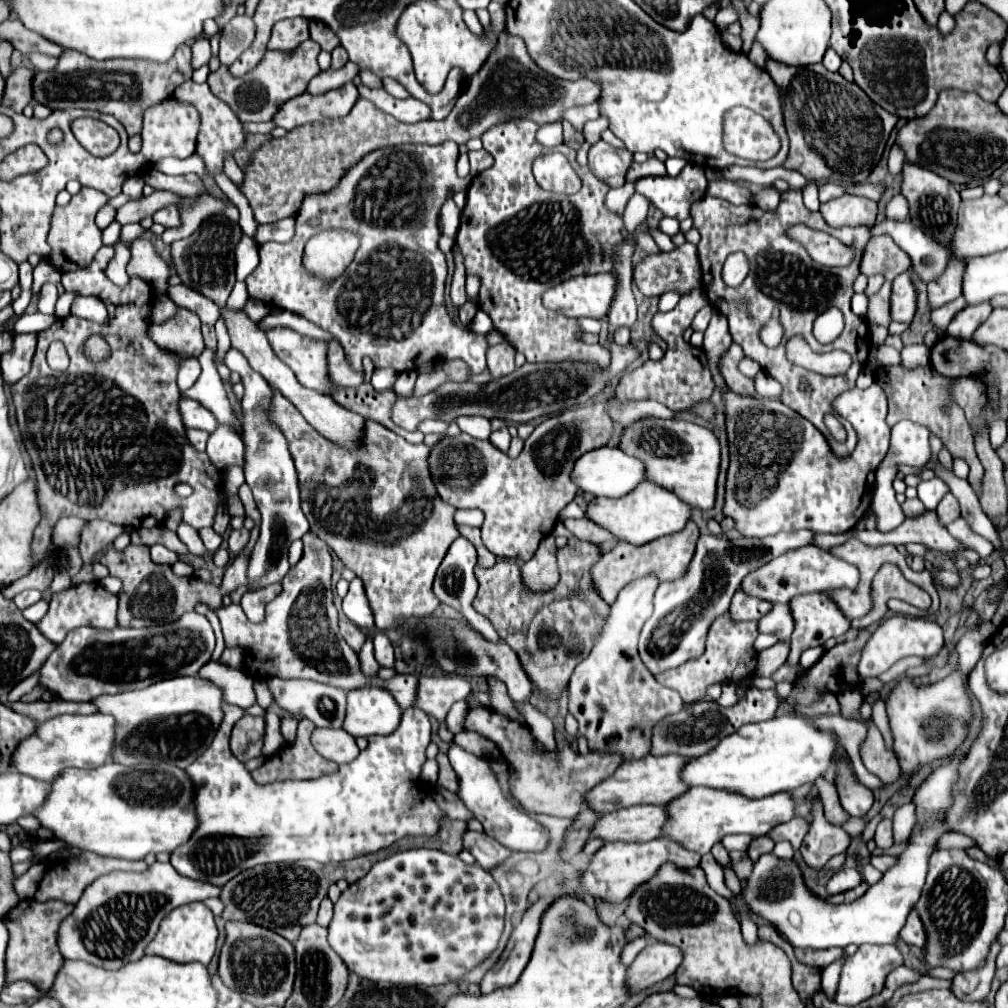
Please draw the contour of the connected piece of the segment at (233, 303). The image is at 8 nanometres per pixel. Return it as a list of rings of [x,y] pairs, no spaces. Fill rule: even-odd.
[[[236,281],[228,301],[226,301],[226,309],[230,311],[240,311],[244,307],[244,303],[248,301],[248,291],[246,291],[246,283],[244,281]]]

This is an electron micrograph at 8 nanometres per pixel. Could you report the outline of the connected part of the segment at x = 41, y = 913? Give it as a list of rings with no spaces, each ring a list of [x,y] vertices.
[[[24,899],[4,917],[4,923],[10,931],[6,951],[6,981],[26,979],[42,993],[48,993],[52,989],[54,979],[64,965],[64,957],[58,951],[58,931],[64,917],[68,917],[72,911],[74,905],[60,901],[34,903],[32,899]]]

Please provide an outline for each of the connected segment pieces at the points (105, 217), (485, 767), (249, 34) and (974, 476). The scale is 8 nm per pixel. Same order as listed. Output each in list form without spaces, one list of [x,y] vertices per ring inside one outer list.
[[[106,203],[106,205],[98,211],[98,215],[96,215],[96,225],[98,225],[100,229],[106,229],[106,227],[114,221],[114,215],[116,215],[116,209],[114,209],[110,203]]]
[[[456,743],[450,745],[448,749],[448,757],[450,763],[454,767],[454,771],[458,773],[458,781],[460,781],[460,799],[468,805],[468,809],[472,809],[474,817],[484,825],[484,833],[494,837],[496,841],[500,841],[504,847],[512,849],[512,851],[534,851],[534,853],[542,853],[548,847],[548,833],[544,831],[544,827],[532,819],[514,799],[510,793],[506,793],[500,787],[500,781],[494,773],[494,769],[490,767],[490,761],[484,757],[476,757],[468,751],[464,751],[462,747],[458,747]]]
[[[236,15],[222,31],[220,37],[220,63],[230,67],[254,41],[254,19],[248,15]]]
[[[880,367],[880,373],[876,373],[876,381],[884,389],[888,397],[888,425],[896,425],[902,419],[918,421],[922,425],[928,425],[934,435],[938,435],[944,443],[944,447],[954,455],[962,457],[972,469],[968,475],[968,483],[972,485],[974,493],[980,497],[980,483],[984,477],[984,467],[976,455],[974,441],[970,435],[970,426],[966,420],[964,411],[948,399],[948,377],[940,377],[932,367],[920,367],[914,371],[906,371],[900,367]]]

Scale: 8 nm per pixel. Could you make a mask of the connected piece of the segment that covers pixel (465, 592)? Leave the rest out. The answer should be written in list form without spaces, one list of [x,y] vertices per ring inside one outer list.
[[[458,537],[450,545],[450,549],[448,549],[444,561],[442,561],[442,565],[438,567],[438,573],[436,573],[436,579],[434,579],[434,595],[440,599],[440,603],[446,603],[446,605],[458,609],[470,621],[470,625],[476,631],[480,631],[488,641],[498,643],[500,637],[494,631],[494,627],[490,625],[490,621],[472,609],[472,599],[474,599],[476,591],[478,591],[478,581],[474,577],[474,565],[476,565],[476,549],[474,549],[474,545],[468,539]]]

